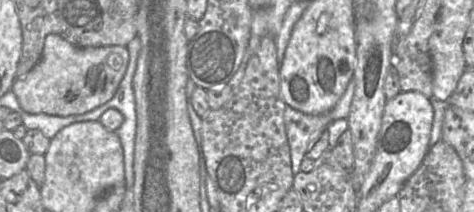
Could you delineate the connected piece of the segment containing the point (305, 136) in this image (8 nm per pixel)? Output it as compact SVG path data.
M354 77L349 81L346 90L336 105L327 112L311 115L300 112L286 105L284 124L291 155L293 175L300 169L308 144L327 129L328 125L337 119L347 119L355 91Z

